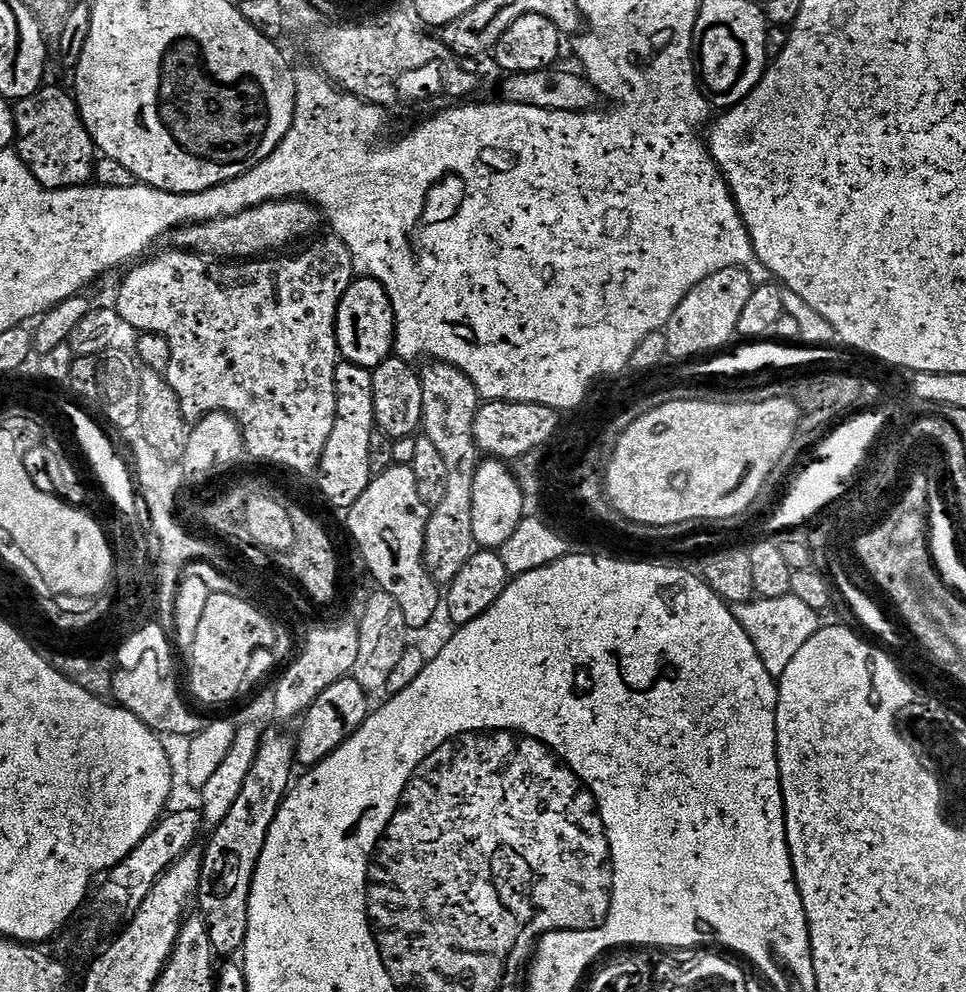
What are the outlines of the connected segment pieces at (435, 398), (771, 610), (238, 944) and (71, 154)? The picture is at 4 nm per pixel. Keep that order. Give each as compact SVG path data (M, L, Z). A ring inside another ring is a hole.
M432 362L429 368L419 373L422 386L422 432L434 442L435 449L442 454L449 470L448 489L445 500L440 505L433 507L428 522L428 533L424 539L424 565L437 585L447 586L454 578L458 578L458 570L466 566L471 558L477 542L472 537L472 483L476 469L482 463L482 453L477 448L474 434L474 422L476 412L479 411L482 401L476 393L474 382L462 370L458 370L453 364L441 364Z
M791 594L784 597L764 596L746 603L736 603L731 605L731 610L747 636L755 642L763 665L774 678L779 678L785 672L791 659L822 627L821 615Z
M265 731L260 738L254 766L250 766L250 774L246 774L242 794L238 794L234 807L230 809L230 814L226 814L224 821L211 829L212 837L208 845L203 845L198 912L204 918L212 950L217 957L232 958L235 952L237 955L243 949L252 879L262 854L262 846L266 846L266 834L270 834L270 826L278 814L280 804L290 791L294 780L292 764L296 763L296 740L284 732Z
M41 87L33 96L27 96L24 100L17 100L14 104L16 118L15 151L20 160L34 174L34 178L43 188L83 188L93 179L94 165L98 159L98 149L92 142L92 135L88 127L84 125L84 119L80 117L80 107L75 99L68 96L60 88Z

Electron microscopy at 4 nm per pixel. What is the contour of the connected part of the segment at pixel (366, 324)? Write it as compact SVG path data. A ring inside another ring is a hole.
M353 279L336 315L336 346L339 355L349 364L373 370L393 355L395 343L396 319L386 290L374 279Z

